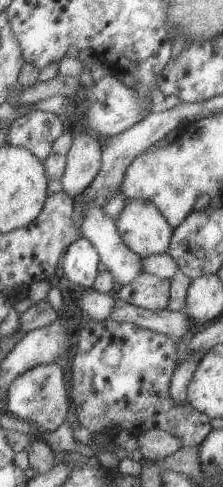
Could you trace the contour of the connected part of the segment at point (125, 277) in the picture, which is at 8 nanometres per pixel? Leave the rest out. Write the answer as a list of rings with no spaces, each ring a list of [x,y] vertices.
[[[82,202],[81,236],[99,253],[100,261],[111,273],[114,282],[123,286],[142,272],[140,256],[123,244],[116,224],[100,206]]]

